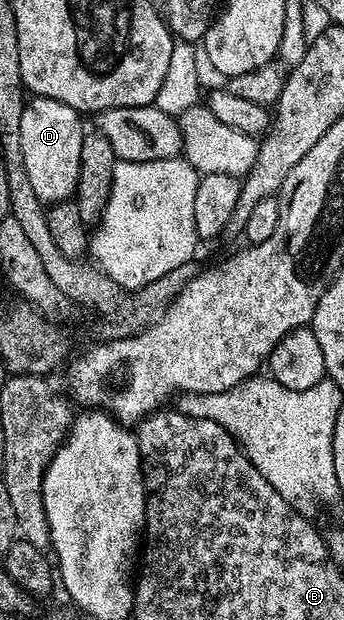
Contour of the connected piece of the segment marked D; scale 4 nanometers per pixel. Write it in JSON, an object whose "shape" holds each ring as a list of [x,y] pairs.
{"shape":[[[32,97],[21,112],[21,156],[25,156],[25,172],[33,183],[33,192],[44,204],[66,202],[77,188],[77,172],[81,160],[81,144],[85,127],[80,111],[61,104],[61,100]]]}

